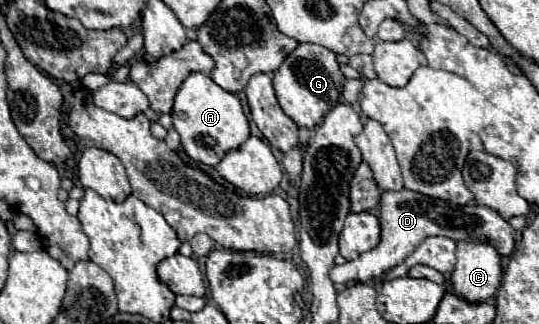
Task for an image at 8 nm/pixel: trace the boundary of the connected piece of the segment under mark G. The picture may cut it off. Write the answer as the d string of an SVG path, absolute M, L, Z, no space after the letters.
M299 44L285 62L273 72L273 88L283 112L299 126L313 130L323 116L339 102L345 76L339 70L335 54L317 44Z

